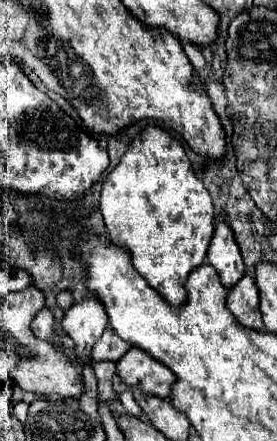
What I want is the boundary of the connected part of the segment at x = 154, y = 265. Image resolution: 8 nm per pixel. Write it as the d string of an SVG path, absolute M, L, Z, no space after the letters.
M146 127L102 185L102 217L112 245L128 251L132 267L170 305L186 305L186 277L204 263L214 233L210 193L194 175L186 151L160 127Z

